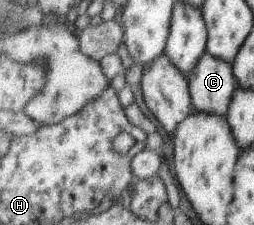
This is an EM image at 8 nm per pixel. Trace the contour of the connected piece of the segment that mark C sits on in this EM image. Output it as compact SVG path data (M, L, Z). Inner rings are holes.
M206 51L196 69L188 75L195 110L227 117L237 90L233 67L233 63Z

